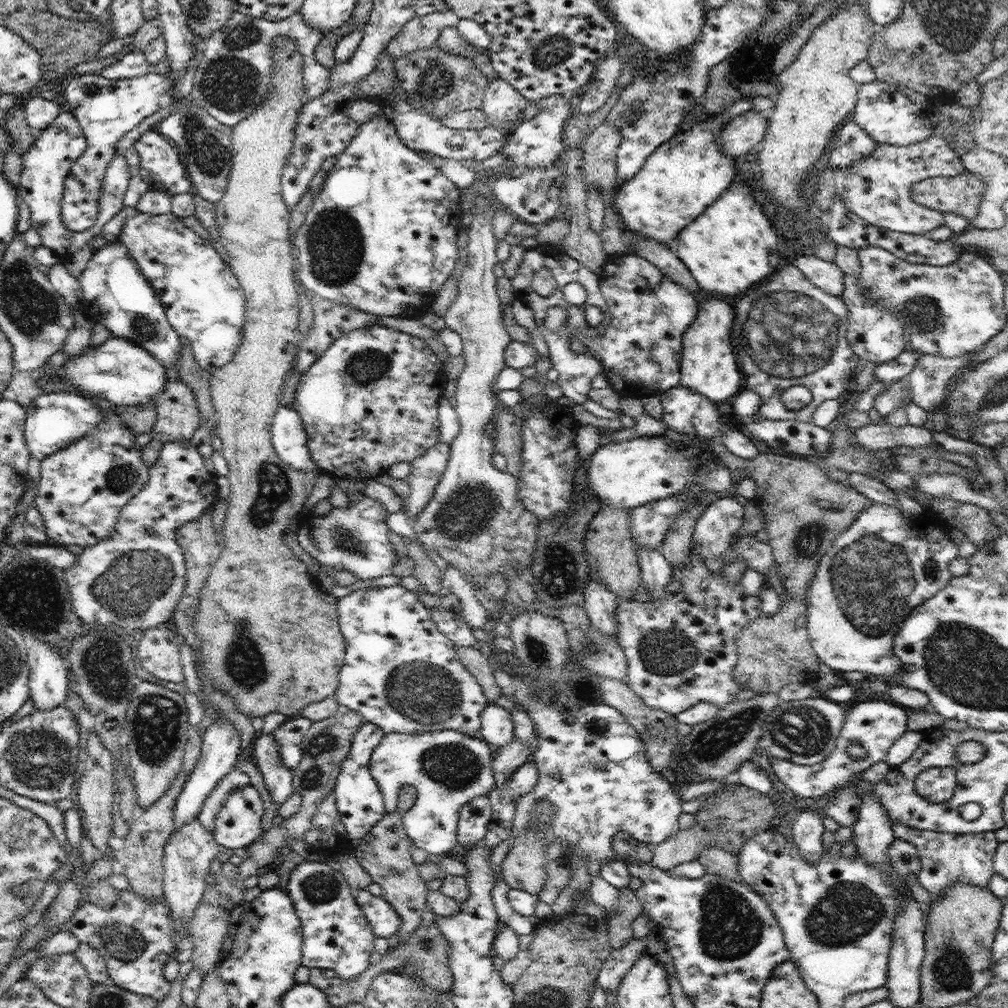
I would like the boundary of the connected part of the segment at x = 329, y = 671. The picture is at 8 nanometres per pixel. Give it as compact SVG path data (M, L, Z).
M276 36L275 40L276 41L272 42L272 61L274 61L273 92L266 103L260 105L260 108L256 108L248 118L241 120L233 127L231 141L234 158L232 158L232 168L230 170L226 192L222 200L219 200L215 204L215 217L218 223L220 241L226 248L227 254L230 257L230 268L232 272L234 272L234 276L238 279L240 286L242 286L242 291L245 295L245 312L243 336L240 347L238 347L237 352L230 362L210 374L212 377L212 380L210 380L210 394L216 415L213 420L213 429L214 433L222 439L223 449L221 454L227 460L229 468L227 478L230 484L231 493L226 498L228 509L226 509L224 523L222 523L222 527L220 527L220 532L222 533L217 537L219 546L221 547L221 554L218 556L218 560L212 564L209 576L206 578L206 585L200 590L200 603L198 603L196 619L194 619L194 623L192 623L192 626L194 626L194 634L202 640L200 649L198 649L198 652L200 652L198 653L198 658L202 658L204 676L210 678L212 686L216 688L218 693L224 692L226 696L234 698L236 708L249 718L258 718L258 716L265 717L267 714L270 714L270 712L281 712L282 714L295 717L302 713L306 705L313 702L320 702L326 697L334 696L339 685L338 673L340 672L342 663L344 663L346 648L344 636L340 630L340 618L338 618L338 598L334 598L329 592L322 592L316 588L313 576L307 570L304 561L296 556L296 553L290 549L290 546L286 544L284 537L282 537L282 534L287 530L292 520L300 515L301 508L307 502L310 494L312 494L314 490L314 484L316 484L318 476L324 472L320 470L302 472L294 469L290 464L280 459L271 442L272 419L274 419L274 415L276 415L276 411L278 411L278 406L282 404L282 392L280 390L282 390L286 379L288 379L292 371L300 342L298 338L296 338L300 314L295 287L297 277L296 274L294 274L297 267L295 265L295 251L290 242L292 238L289 233L288 224L290 212L288 212L286 208L287 204L284 202L282 196L281 184L282 171L284 171L284 167L286 167L286 161L288 161L290 151L292 151L292 145L294 145L294 135L296 135L296 125L298 125L298 113L302 111L300 107L304 104L301 102L304 89L304 82L302 82L302 79L304 79L304 76L302 76L302 67L306 66L304 56L302 56L301 50L298 49L298 42L281 39L280 36Z

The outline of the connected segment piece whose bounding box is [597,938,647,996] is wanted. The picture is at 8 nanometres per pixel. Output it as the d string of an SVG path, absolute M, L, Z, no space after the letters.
M632 938L620 950L612 949L597 976L597 982L602 986L602 990L610 990L614 996L617 996L622 978L646 950L646 942L642 938Z

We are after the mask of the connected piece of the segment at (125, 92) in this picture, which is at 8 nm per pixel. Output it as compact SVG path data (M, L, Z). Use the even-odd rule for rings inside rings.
M151 72L146 76L136 76L136 78L124 78L122 80L110 80L100 74L88 73L74 77L66 86L60 100L66 109L74 113L88 142L88 147L86 147L82 156L74 161L65 178L65 189L62 197L62 222L68 230L82 232L94 225L94 221L98 217L98 201L102 197L102 185L104 185L102 179L104 179L104 173L107 171L114 152L117 152L116 144L134 126L138 126L142 120L152 116L154 112L158 112L158 109L166 102L166 95L169 95L169 90L173 90L175 84L176 82L172 80L172 72L166 72L166 74Z

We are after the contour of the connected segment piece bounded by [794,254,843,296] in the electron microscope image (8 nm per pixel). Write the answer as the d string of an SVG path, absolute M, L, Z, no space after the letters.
M798 254L794 265L821 290L827 294L843 294L842 270L834 262L828 262L814 255Z

